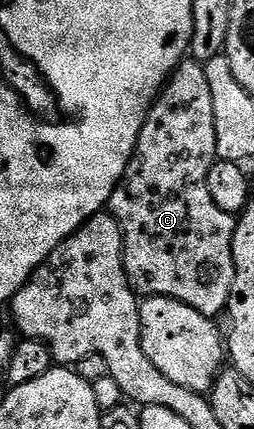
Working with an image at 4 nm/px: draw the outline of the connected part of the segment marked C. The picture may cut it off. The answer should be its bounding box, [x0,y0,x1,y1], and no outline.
[108,60,236,319]

